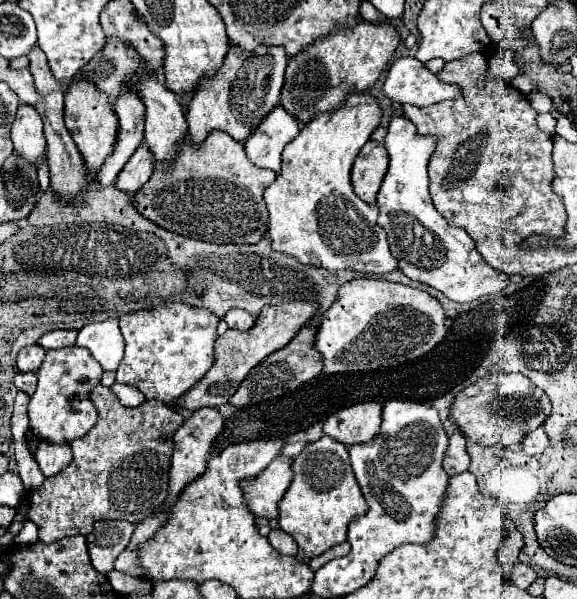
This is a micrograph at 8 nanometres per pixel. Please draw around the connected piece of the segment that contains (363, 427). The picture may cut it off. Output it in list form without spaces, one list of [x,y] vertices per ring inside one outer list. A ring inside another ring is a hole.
[[[363,401],[349,405],[327,417],[323,431],[325,435],[335,441],[341,441],[343,445],[365,443],[379,435],[381,411],[383,403],[379,401]]]

